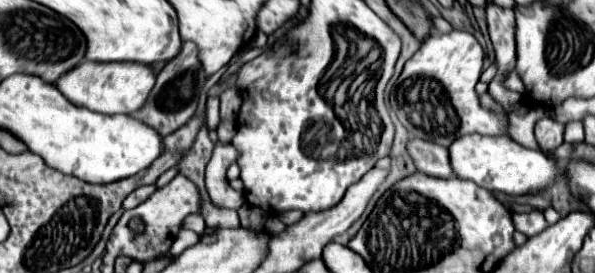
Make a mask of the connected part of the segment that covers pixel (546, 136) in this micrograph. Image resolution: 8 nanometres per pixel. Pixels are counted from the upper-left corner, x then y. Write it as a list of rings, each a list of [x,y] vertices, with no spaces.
[[[543,117],[535,125],[537,143],[539,143],[541,151],[545,151],[545,153],[553,151],[555,147],[559,147],[563,143],[563,133],[565,133],[565,125],[551,117]]]

